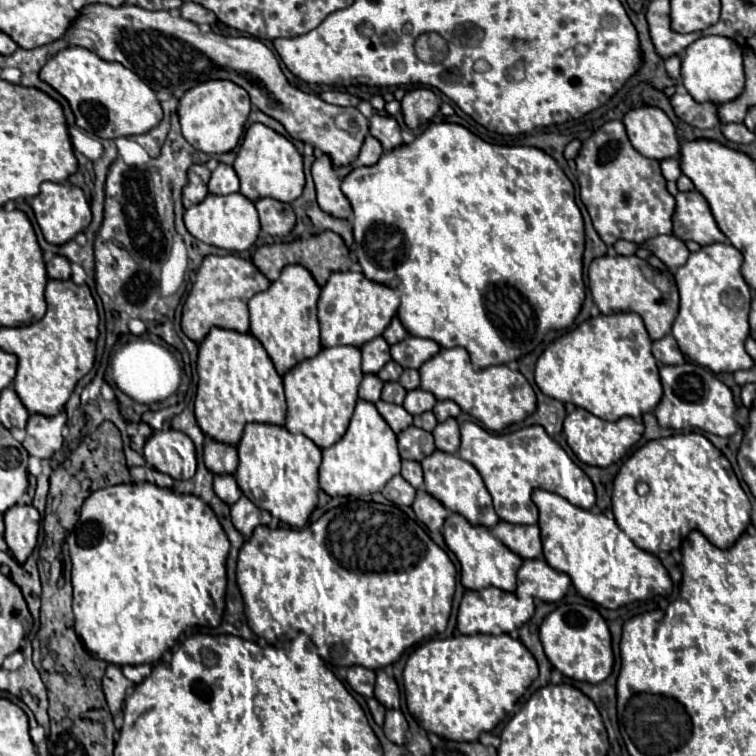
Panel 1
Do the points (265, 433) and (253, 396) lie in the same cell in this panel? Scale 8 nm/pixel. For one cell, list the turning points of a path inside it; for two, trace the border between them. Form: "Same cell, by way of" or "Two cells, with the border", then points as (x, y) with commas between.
Two cells, with the border (237, 446), (240, 443), (240, 440), (242, 439), (245, 425), (249, 424), (250, 422), (261, 422), (266, 424), (277, 424), (280, 426), (285, 426)

